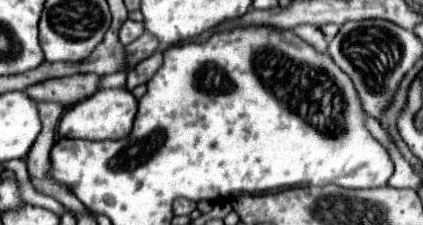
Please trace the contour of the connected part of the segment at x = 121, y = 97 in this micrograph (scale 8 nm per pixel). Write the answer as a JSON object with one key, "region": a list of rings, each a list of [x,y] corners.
{"region":[[[108,88],[108,90],[100,90],[94,96],[78,102],[76,106],[72,106],[70,110],[64,112],[60,126],[58,126],[58,134],[60,138],[82,138],[82,140],[120,140],[124,136],[128,136],[128,132],[132,130],[132,122],[138,110],[138,102],[136,98],[122,88]]]}

